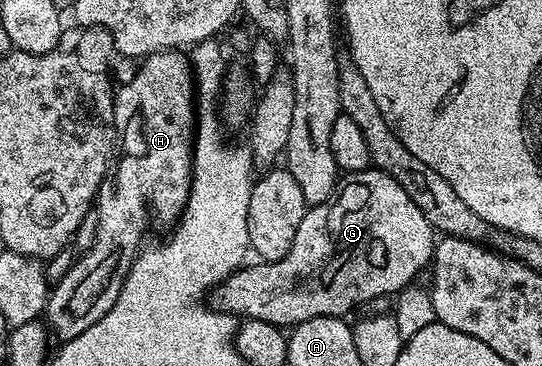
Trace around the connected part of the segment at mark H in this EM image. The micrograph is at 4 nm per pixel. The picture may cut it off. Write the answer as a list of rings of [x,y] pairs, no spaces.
[[[168,50],[166,52],[153,52],[139,64],[139,73],[133,78],[133,82],[122,85],[115,92],[115,135],[117,137],[118,153],[117,159],[114,161],[113,167],[108,171],[107,177],[101,182],[97,203],[94,205],[93,211],[97,214],[97,238],[93,238],[93,246],[88,252],[82,253],[78,258],[79,261],[60,278],[54,281],[53,287],[47,293],[47,307],[45,309],[45,323],[52,333],[55,332],[60,336],[60,341],[66,342],[77,338],[77,334],[81,334],[85,330],[89,330],[89,326],[93,326],[93,322],[97,322],[101,318],[105,318],[105,314],[109,314],[109,310],[113,310],[113,302],[117,302],[117,298],[121,294],[121,286],[125,282],[125,278],[129,274],[131,264],[141,251],[141,245],[144,243],[143,231],[147,228],[147,223],[151,220],[151,208],[159,216],[178,217],[182,213],[183,208],[187,205],[187,194],[191,191],[191,161],[193,159],[193,133],[197,128],[197,89],[195,87],[195,78],[190,59],[182,51]]]

